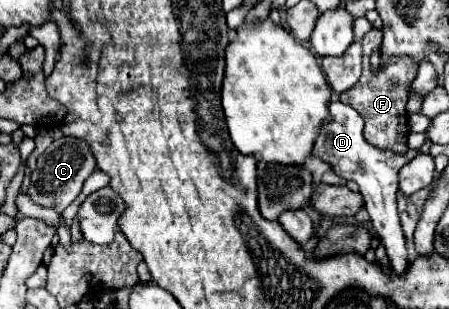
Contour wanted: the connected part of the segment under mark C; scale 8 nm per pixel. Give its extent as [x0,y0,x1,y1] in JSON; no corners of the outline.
[27,137,95,213]

